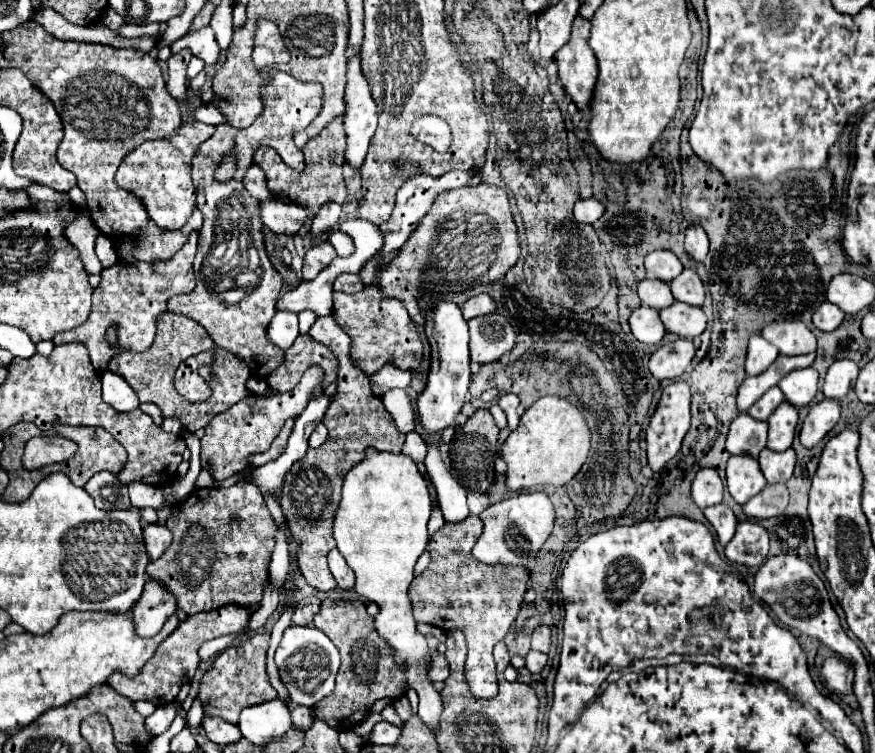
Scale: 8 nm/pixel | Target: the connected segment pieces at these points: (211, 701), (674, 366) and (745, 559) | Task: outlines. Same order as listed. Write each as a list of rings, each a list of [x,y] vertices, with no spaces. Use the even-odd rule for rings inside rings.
[[[255,634],[241,640],[237,646],[227,648],[219,656],[215,656],[202,677],[197,696],[197,699],[205,706],[205,714],[221,716],[227,722],[237,724],[237,718],[243,708],[277,698],[277,692],[269,684],[267,672],[265,672],[267,644],[269,644],[269,634]]]
[[[679,338],[675,342],[663,344],[659,350],[653,352],[649,360],[649,370],[657,380],[675,380],[685,372],[693,356],[695,356],[693,342]]]
[[[751,520],[739,522],[737,532],[725,546],[725,556],[743,566],[761,566],[769,552],[769,536],[761,524]]]

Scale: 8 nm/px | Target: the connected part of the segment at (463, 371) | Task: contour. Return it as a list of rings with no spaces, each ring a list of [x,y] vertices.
[[[437,302],[425,318],[425,334],[431,344],[431,370],[423,394],[417,398],[419,418],[427,432],[437,432],[443,428],[455,428],[457,416],[461,414],[465,396],[469,392],[469,334],[467,320],[453,302]]]

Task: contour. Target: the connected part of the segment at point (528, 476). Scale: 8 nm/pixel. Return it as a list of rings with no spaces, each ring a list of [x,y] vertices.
[[[545,396],[537,400],[531,408],[527,408],[527,412],[521,416],[517,430],[509,434],[509,438],[501,448],[501,458],[507,462],[507,488],[521,490],[521,488],[533,488],[545,484],[565,486],[585,464],[589,450],[591,450],[591,432],[581,410],[561,396]]]

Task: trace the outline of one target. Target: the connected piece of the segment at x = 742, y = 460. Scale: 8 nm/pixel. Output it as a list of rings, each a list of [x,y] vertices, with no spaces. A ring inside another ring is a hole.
[[[731,456],[727,460],[727,490],[729,494],[735,498],[735,502],[745,504],[747,500],[751,500],[755,494],[759,494],[765,488],[765,476],[759,470],[759,462],[755,458],[749,456]]]

